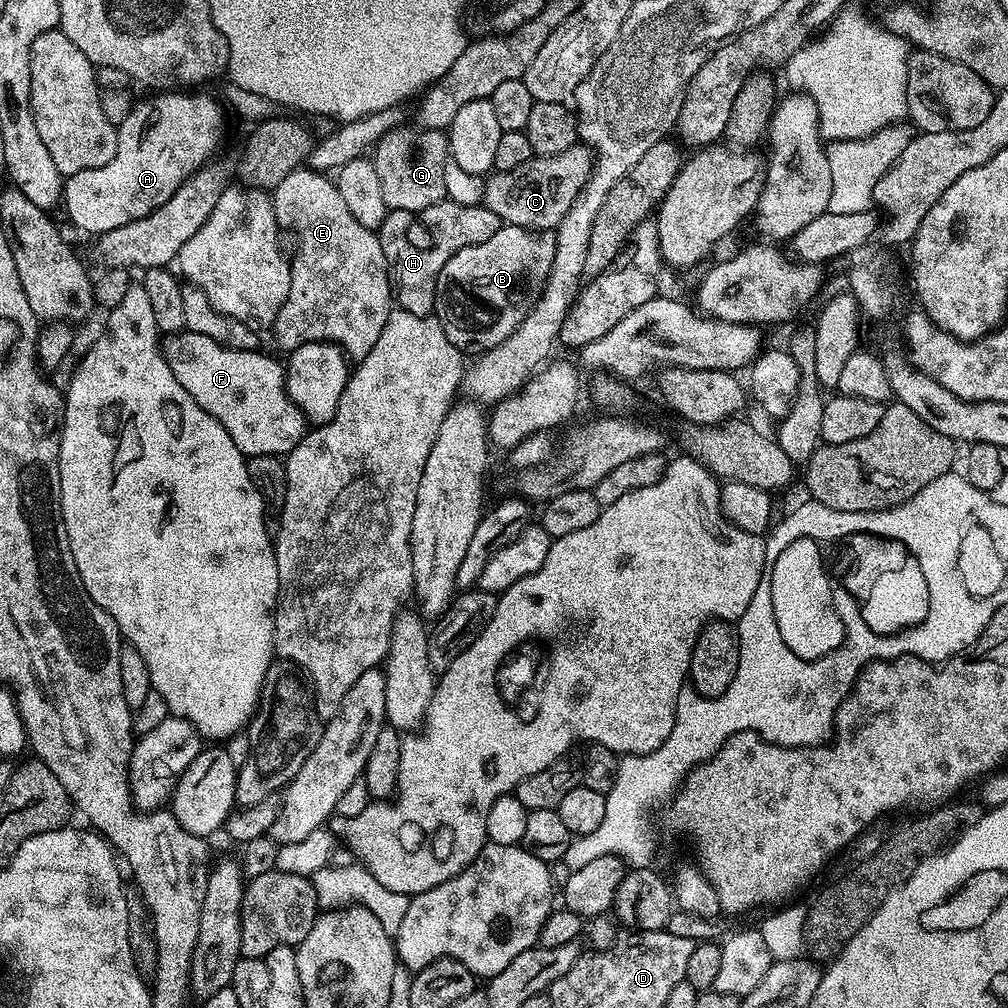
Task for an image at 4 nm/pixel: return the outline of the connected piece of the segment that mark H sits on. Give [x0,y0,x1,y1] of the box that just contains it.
[378,199,502,316]

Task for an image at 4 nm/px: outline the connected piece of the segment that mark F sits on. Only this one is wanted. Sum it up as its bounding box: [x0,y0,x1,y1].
[162,332,306,456]

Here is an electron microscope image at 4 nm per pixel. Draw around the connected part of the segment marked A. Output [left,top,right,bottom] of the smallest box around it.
[63,90,224,234]

